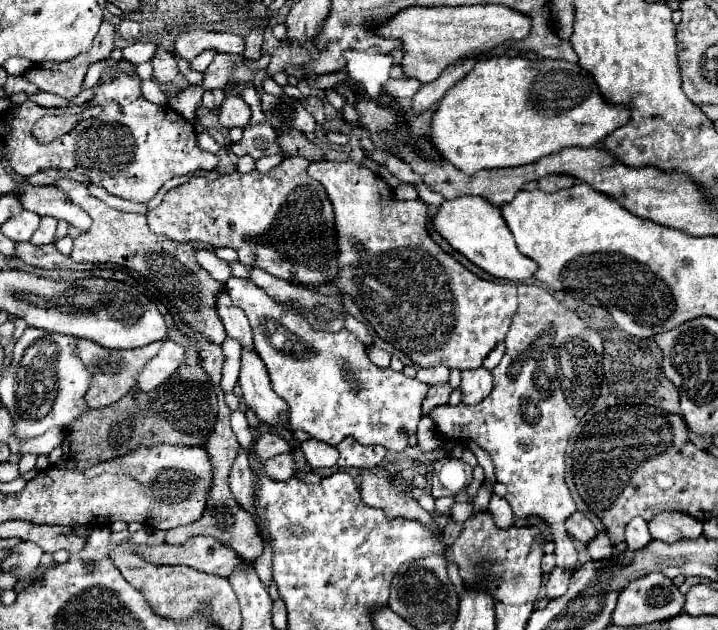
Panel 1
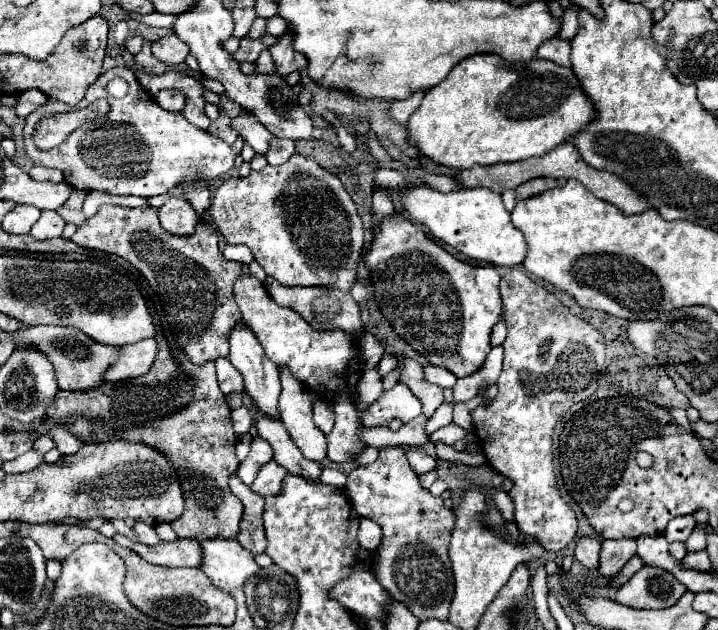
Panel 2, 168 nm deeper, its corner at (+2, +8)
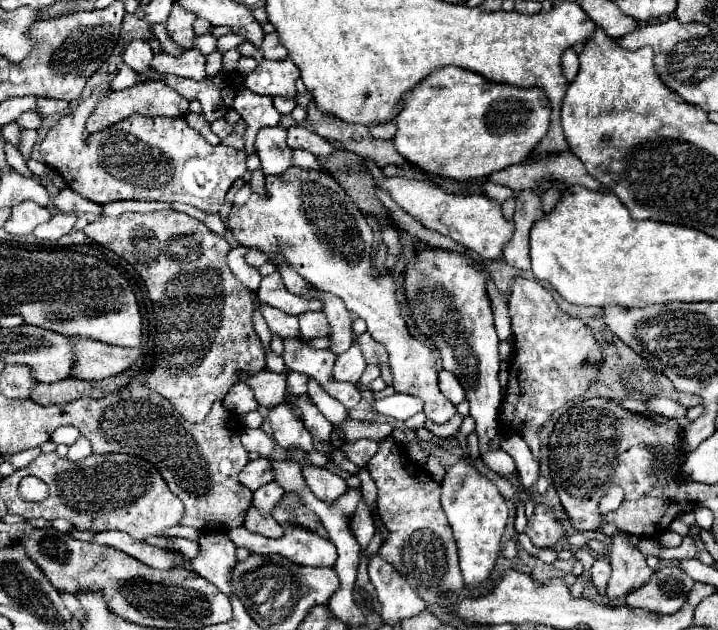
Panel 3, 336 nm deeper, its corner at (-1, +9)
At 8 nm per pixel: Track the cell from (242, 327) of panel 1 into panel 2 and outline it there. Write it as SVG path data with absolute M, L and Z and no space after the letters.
M239 320L231 332L229 332L229 344L231 344L231 350L229 350L229 360L231 364L243 374L245 378L245 392L259 404L259 408L265 412L265 414L271 414L271 416L279 416L277 412L277 398L281 394L281 382L279 382L279 374L275 372L275 364L271 364L271 360L267 360L265 352L263 352L263 346L259 344L259 340L255 338L255 334L251 332L251 328Z

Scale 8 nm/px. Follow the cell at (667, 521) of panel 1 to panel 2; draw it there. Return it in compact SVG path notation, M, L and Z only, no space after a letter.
M693 514L687 516L677 516L675 520L671 520L663 532L663 536L667 538L667 542L687 542L689 534L693 532L697 520Z

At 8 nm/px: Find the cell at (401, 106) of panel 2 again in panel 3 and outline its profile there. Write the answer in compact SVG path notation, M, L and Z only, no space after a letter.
M386 123L386 125L378 125L378 127L370 127L368 129L372 137L376 139L392 139L396 135L396 127L394 123Z

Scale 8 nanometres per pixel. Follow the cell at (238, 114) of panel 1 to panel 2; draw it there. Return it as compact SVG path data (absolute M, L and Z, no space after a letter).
M239 114L231 120L231 128L237 130L237 134L257 152L257 154L265 154L269 142L271 142L271 132L267 132L267 128L263 128L263 124L259 124L259 120L255 120L255 116L251 114Z

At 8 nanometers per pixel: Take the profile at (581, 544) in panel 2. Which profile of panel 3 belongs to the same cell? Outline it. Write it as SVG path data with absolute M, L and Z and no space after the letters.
M596 559L594 567L590 569L590 579L592 579L592 585L594 589L600 593L600 595L606 595L606 585L608 585L608 579L610 579L610 563L606 559Z

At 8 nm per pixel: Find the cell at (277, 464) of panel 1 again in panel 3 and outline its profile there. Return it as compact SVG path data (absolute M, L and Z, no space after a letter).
M272 481L268 485L262 485L258 491L254 491L252 505L254 505L254 509L258 509L266 517L278 505L278 501L282 499L282 495L284 495L284 489L276 481Z

